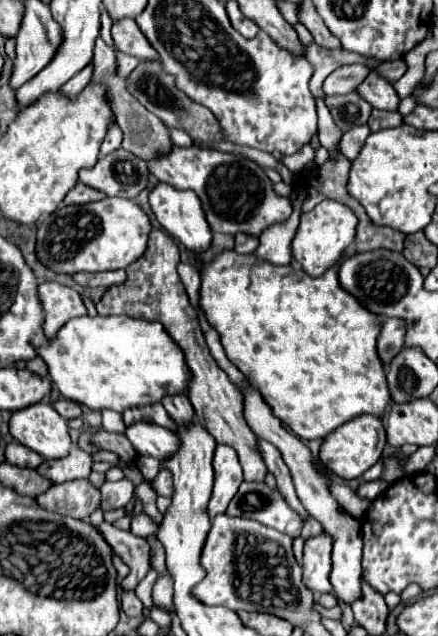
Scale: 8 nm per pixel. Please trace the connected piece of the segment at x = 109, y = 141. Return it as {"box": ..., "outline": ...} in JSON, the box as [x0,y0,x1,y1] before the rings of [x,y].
{"box":[101,123,123,155],"outline":[[[111,123],[111,127],[107,127],[107,135],[105,135],[103,145],[101,145],[101,155],[109,155],[111,151],[119,149],[121,141],[123,141],[123,131],[119,129],[117,123]]]}

